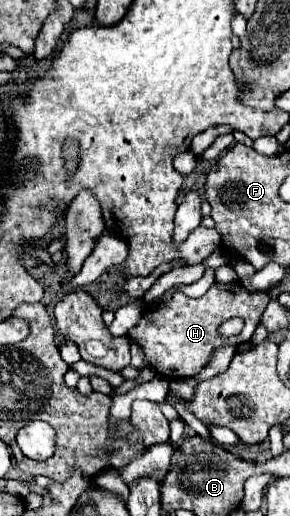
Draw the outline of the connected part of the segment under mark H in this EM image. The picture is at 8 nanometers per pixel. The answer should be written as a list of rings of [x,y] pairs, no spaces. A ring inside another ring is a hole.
[[[214,281],[214,285],[198,299],[192,299],[176,291],[172,295],[172,301],[166,305],[144,305],[142,319],[128,331],[128,337],[144,349],[150,367],[154,367],[156,373],[164,373],[164,377],[168,379],[184,379],[192,377],[192,373],[202,371],[214,347],[246,343],[252,337],[254,329],[258,327],[260,317],[268,303],[270,303],[268,293],[248,293],[240,281],[234,283]],[[232,317],[244,319],[244,329],[232,337],[220,335],[218,327]]]

